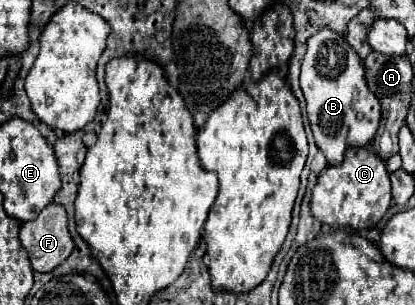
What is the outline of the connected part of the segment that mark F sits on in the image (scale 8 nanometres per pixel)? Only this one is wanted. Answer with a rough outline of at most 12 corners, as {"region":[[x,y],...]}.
{"region":[[48,204],[20,226],[34,270],[74,250],[66,208]]}

